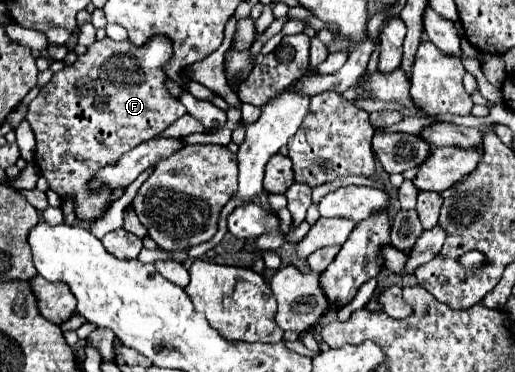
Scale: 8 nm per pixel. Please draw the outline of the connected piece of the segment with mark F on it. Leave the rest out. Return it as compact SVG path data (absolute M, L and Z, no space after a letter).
M150 38L146 46L134 46L130 40L98 40L72 66L56 72L30 102L26 122L36 136L34 164L48 180L50 190L62 198L66 194L74 198L74 210L80 222L102 218L112 198L112 190L90 190L90 178L102 166L118 162L134 146L160 136L172 122L186 114L182 102L166 88L168 76L162 66L166 66L172 52L168 38Z

